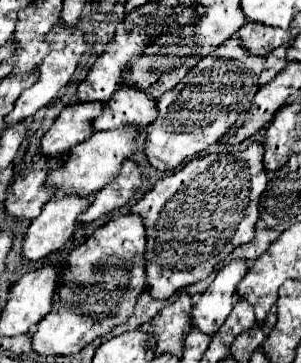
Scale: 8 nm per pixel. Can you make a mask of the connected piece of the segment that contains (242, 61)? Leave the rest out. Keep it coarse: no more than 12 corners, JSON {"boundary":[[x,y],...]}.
{"boundary":[[237,36],[157,100],[145,154],[173,170],[221,140],[265,56]]}

